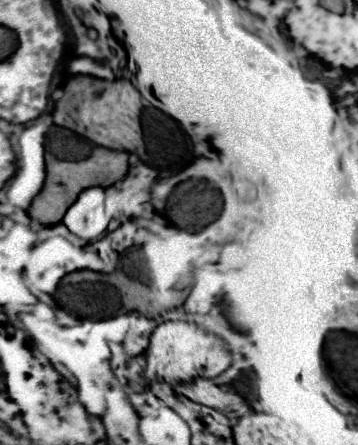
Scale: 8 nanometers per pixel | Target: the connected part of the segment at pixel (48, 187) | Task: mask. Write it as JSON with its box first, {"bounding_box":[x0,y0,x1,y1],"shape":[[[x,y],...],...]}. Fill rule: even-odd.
{"bounding_box":[28,147,128,227],"shape":[[[94,147],[90,157],[84,161],[60,161],[52,153],[46,155],[46,181],[42,191],[32,201],[28,213],[30,219],[38,219],[42,225],[52,227],[54,223],[62,221],[66,209],[76,201],[76,197],[88,187],[110,187],[116,181],[124,179],[128,173],[128,153],[126,151],[112,151],[106,147]]]}

